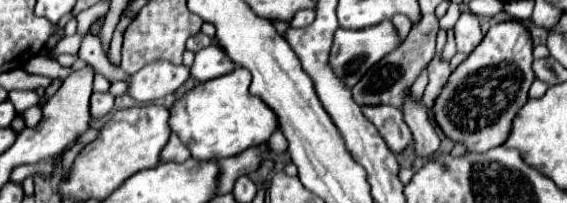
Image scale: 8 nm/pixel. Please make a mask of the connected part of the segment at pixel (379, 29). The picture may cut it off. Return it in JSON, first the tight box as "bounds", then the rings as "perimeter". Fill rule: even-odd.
{"bounds":[329,20,401,88],"perimeter":[[[385,20],[383,24],[371,26],[371,28],[363,28],[363,30],[337,28],[337,32],[333,36],[333,46],[329,52],[329,66],[333,68],[335,76],[341,78],[341,82],[347,88],[353,88],[373,64],[377,64],[385,54],[389,54],[399,44],[401,44],[399,36],[397,36],[397,32],[389,20]]]}

